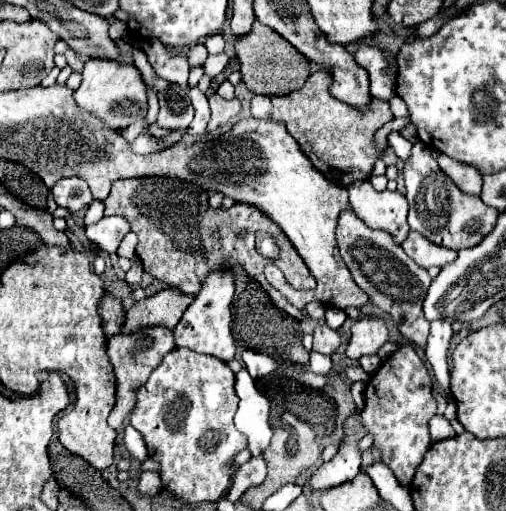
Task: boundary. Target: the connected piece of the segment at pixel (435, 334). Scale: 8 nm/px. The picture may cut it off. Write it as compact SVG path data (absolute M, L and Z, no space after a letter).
M434 321L430 325L430 335L428 335L428 343L426 343L426 361L432 365L440 387L448 395L448 401L454 401L452 389L450 389L450 369L448 369L450 341L452 341L450 321Z

